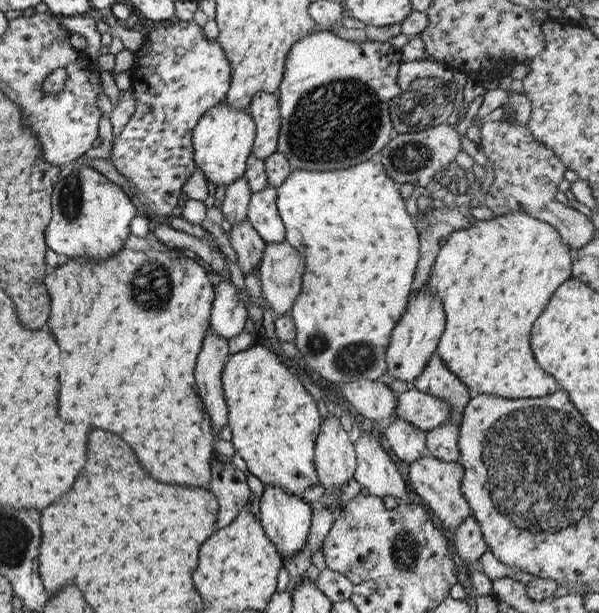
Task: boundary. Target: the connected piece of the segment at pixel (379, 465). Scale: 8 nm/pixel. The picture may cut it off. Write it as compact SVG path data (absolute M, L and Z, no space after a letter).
M361 433L363 435L353 444L355 453L353 480L361 488L366 488L368 495L378 498L408 496L396 465L379 446L376 438L372 438L370 434Z

